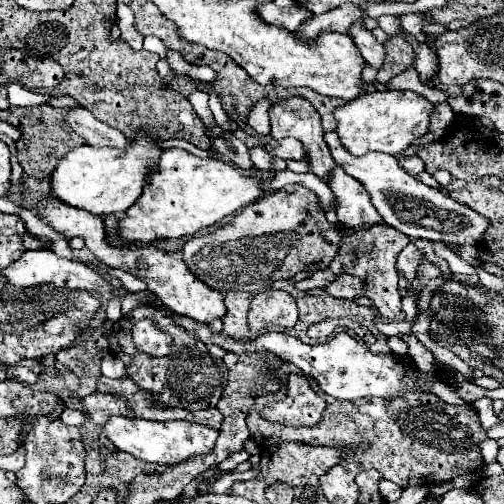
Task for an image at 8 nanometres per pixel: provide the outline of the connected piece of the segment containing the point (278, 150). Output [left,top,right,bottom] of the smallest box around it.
[270,139,306,161]

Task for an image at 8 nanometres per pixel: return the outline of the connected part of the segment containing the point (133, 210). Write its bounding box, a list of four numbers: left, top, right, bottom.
[120,149,264,243]

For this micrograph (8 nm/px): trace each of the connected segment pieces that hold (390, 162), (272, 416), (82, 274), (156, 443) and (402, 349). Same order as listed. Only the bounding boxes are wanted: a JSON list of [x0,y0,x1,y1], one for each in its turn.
[[324,133,490,245],[262,375,326,427],[2,249,126,299],[102,415,218,465],[388,335,410,357]]

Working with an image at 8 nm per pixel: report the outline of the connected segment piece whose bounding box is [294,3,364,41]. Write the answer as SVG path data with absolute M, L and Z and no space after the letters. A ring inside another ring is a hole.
M342 3L338 9L332 9L330 13L314 15L302 29L296 29L294 35L302 37L302 41L314 41L318 33L328 33L328 31L338 31L338 33L348 33L348 27L352 21L364 17L362 9L354 3Z

